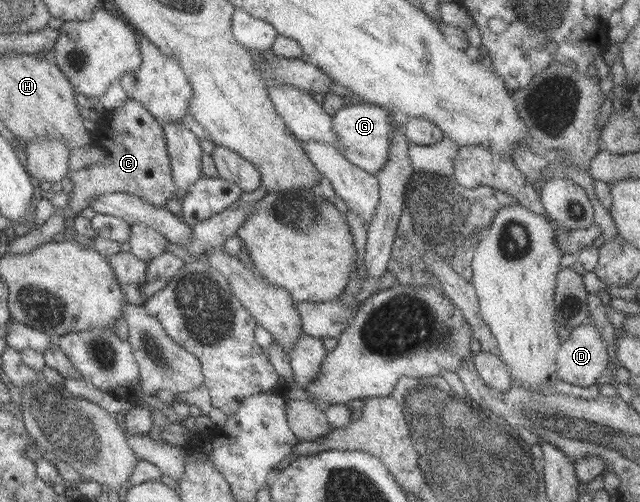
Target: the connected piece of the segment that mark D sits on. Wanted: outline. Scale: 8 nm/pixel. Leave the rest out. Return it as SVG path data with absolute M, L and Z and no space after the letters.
M585 322L572 328L569 337L562 341L556 372L565 383L589 387L607 373L609 361L607 342L594 325Z

